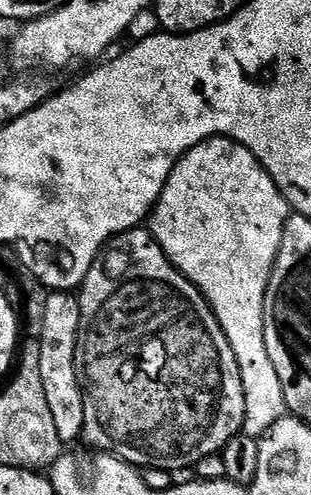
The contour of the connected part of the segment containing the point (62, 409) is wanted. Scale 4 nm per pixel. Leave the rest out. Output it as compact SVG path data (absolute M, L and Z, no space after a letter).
M52 291L46 299L44 330L40 336L42 382L54 412L54 427L65 443L80 441L84 432L84 392L80 386L78 350L80 348L80 303L71 292Z

